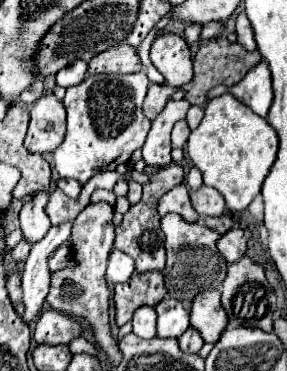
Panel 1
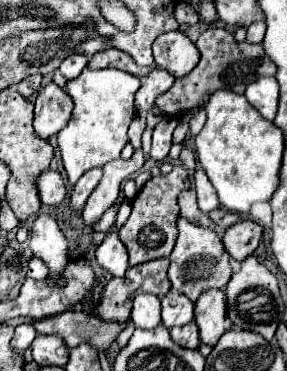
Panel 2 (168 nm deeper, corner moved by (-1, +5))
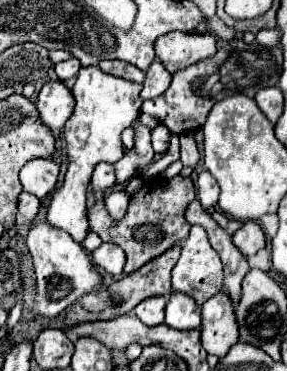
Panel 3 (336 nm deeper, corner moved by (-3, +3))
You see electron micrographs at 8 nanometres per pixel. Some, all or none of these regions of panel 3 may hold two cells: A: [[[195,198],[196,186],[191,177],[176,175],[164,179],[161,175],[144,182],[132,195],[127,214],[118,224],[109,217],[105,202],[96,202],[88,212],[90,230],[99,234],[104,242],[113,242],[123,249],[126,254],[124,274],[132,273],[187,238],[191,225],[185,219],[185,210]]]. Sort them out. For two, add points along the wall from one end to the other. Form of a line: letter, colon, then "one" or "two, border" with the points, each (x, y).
A: one

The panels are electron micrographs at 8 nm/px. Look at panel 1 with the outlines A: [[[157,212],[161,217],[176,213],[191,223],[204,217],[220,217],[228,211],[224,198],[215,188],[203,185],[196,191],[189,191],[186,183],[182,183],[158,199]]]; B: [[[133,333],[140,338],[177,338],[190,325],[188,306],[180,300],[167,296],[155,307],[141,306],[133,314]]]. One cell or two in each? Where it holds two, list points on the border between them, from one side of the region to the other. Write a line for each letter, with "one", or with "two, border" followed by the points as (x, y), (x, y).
A: two, border (189, 191), (188, 195), (191, 206), (200, 219)
B: two, border (155, 307), (155, 322), (156, 336)

